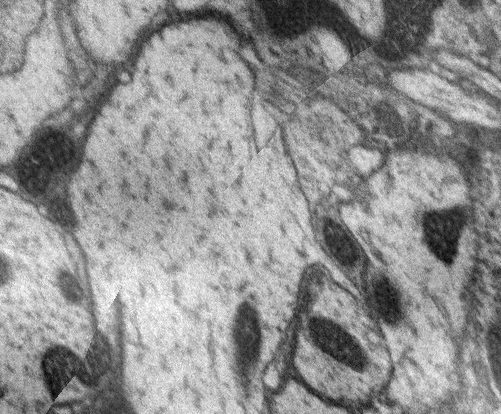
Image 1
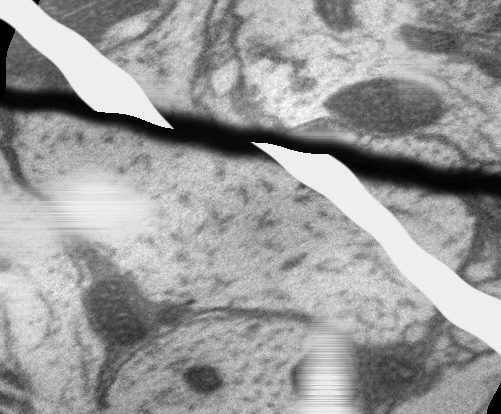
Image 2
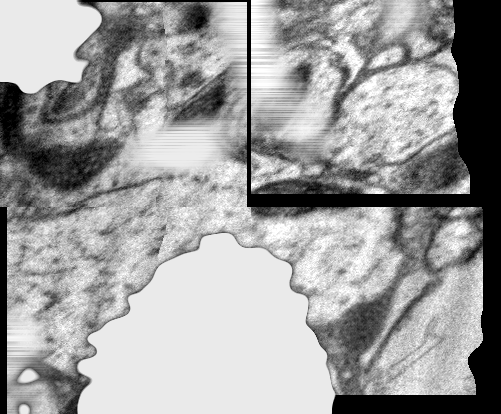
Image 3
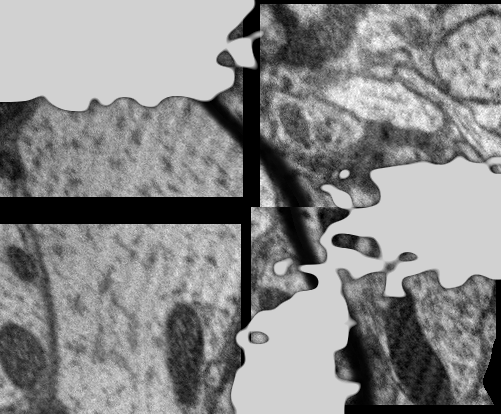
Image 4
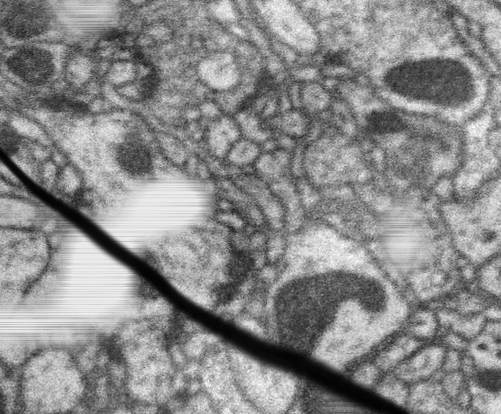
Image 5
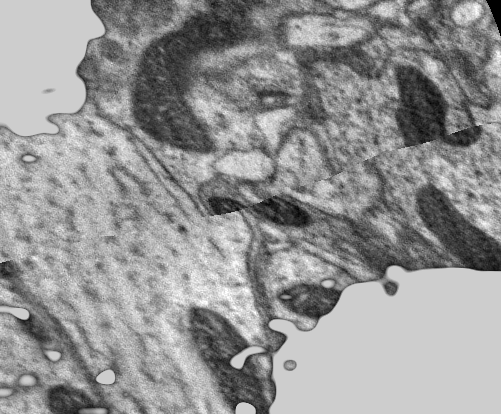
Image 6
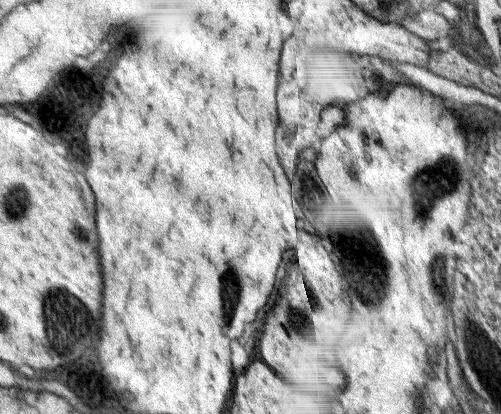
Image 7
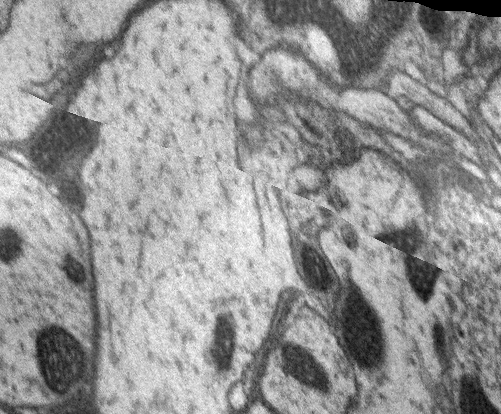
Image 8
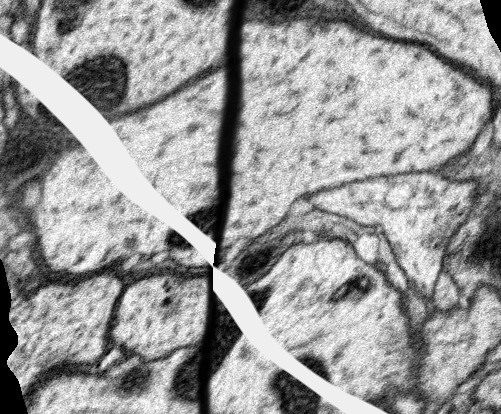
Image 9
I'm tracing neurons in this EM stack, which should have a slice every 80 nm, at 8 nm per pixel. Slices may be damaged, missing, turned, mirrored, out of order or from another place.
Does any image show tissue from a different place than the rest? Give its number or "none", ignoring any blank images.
5

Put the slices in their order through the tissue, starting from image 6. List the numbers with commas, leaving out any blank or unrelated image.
6, 3, 4, 1, 8, 7, 2, 9

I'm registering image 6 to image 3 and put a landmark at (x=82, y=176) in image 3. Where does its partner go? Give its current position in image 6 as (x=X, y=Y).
(x=164, y=128)

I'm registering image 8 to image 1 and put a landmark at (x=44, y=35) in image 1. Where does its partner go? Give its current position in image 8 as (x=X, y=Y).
(x=28, y=0)

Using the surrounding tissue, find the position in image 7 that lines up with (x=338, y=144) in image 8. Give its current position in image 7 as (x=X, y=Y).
(x=369, y=80)

